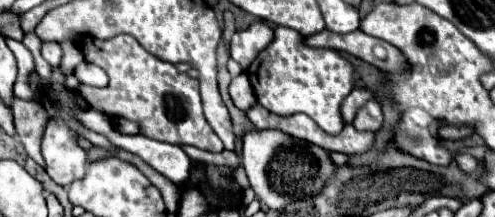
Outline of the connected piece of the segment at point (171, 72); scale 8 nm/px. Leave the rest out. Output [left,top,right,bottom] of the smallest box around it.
[79,34,223,152]

